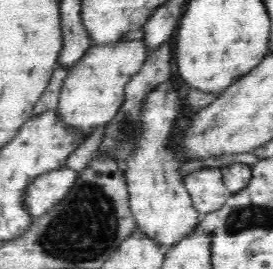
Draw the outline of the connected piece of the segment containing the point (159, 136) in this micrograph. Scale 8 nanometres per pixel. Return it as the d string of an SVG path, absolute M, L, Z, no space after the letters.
M170 80L159 83L151 93L147 93L141 109L143 133L139 135L139 145L126 159L128 169L124 173L136 227L145 236L155 240L163 253L167 253L180 240L195 232L196 228L200 227L202 218L200 212L193 206L192 198L184 186L183 177L178 174L181 161L168 146L167 138L175 125L179 109L181 109L179 94Z

